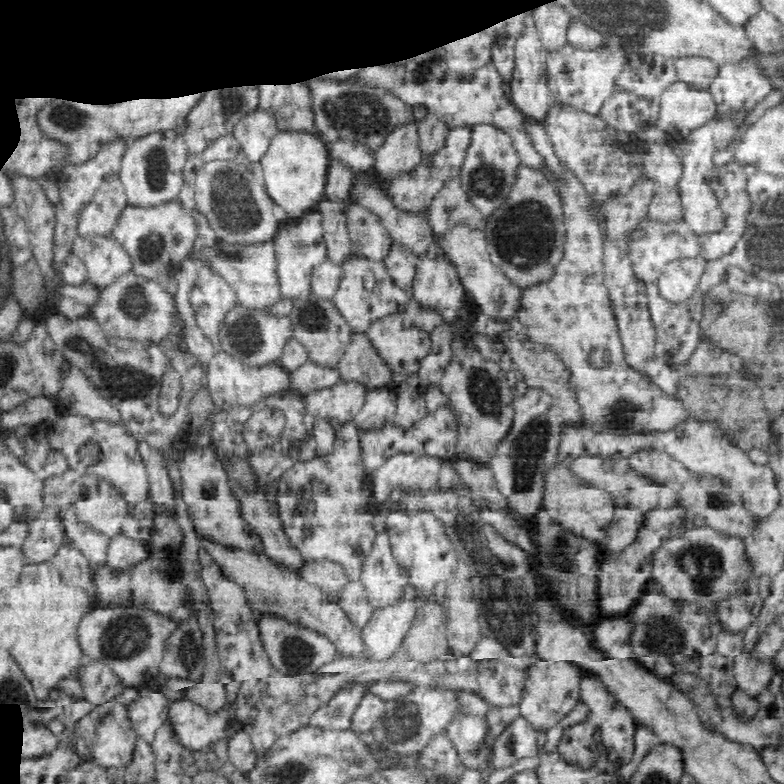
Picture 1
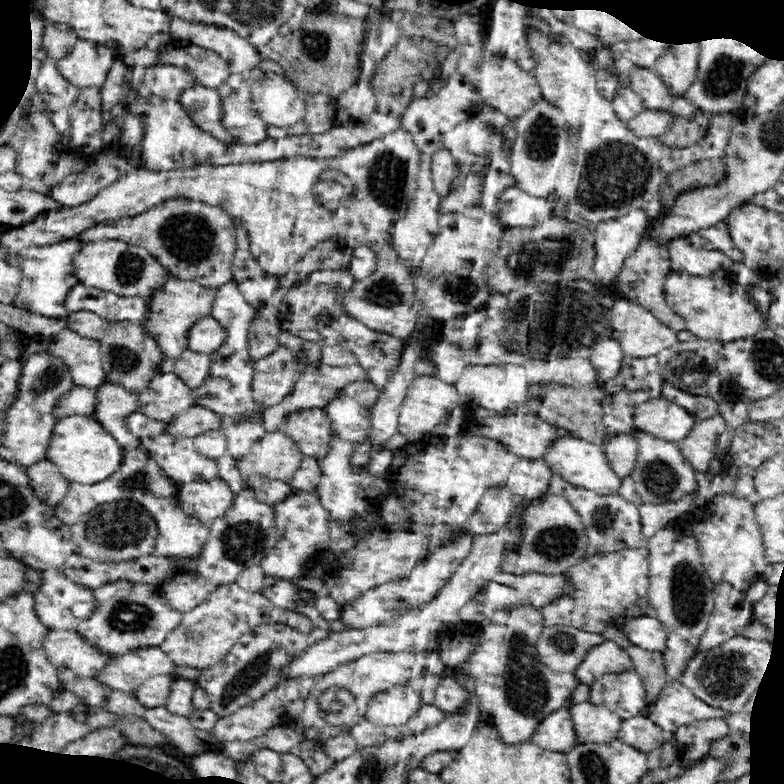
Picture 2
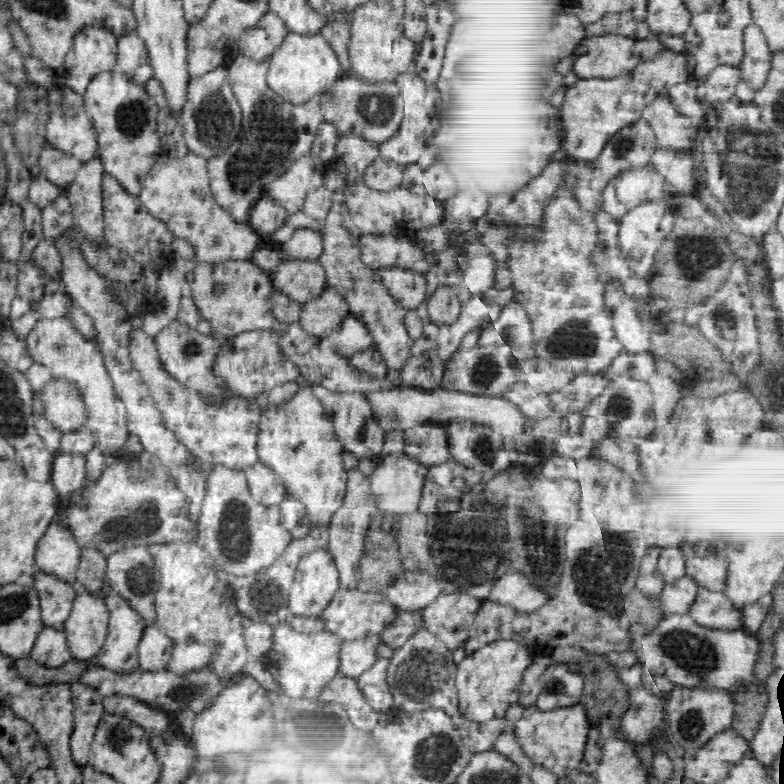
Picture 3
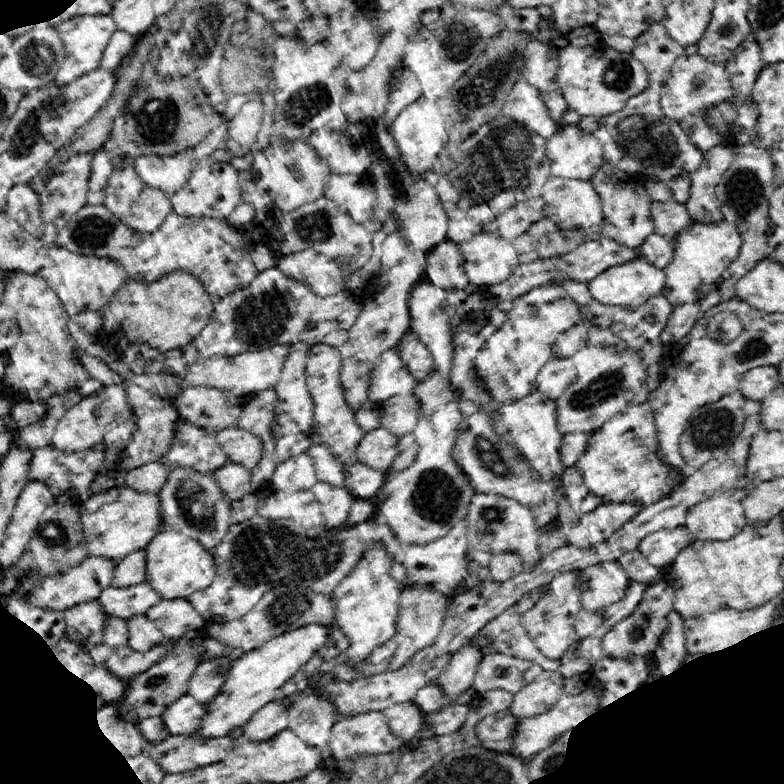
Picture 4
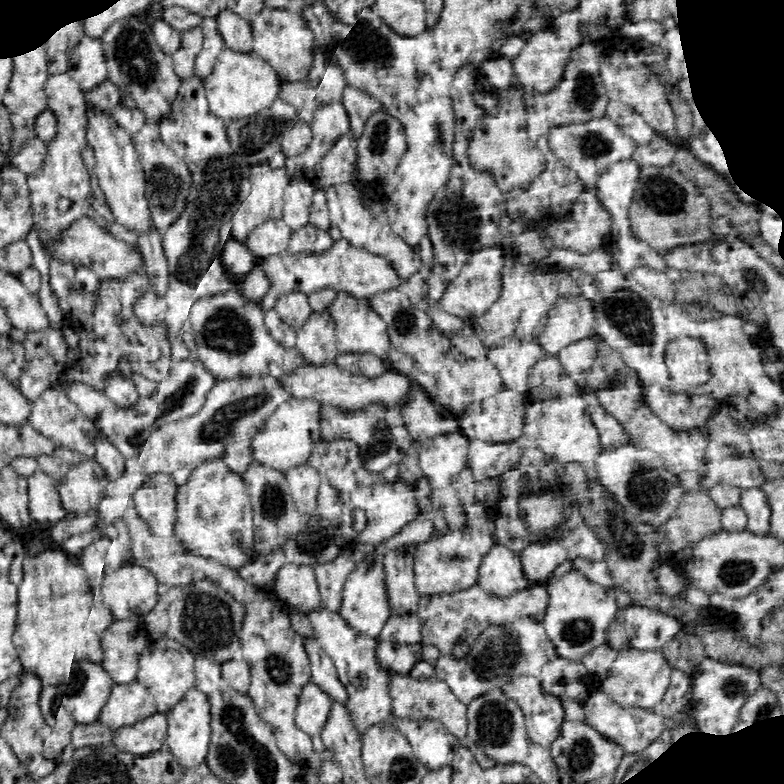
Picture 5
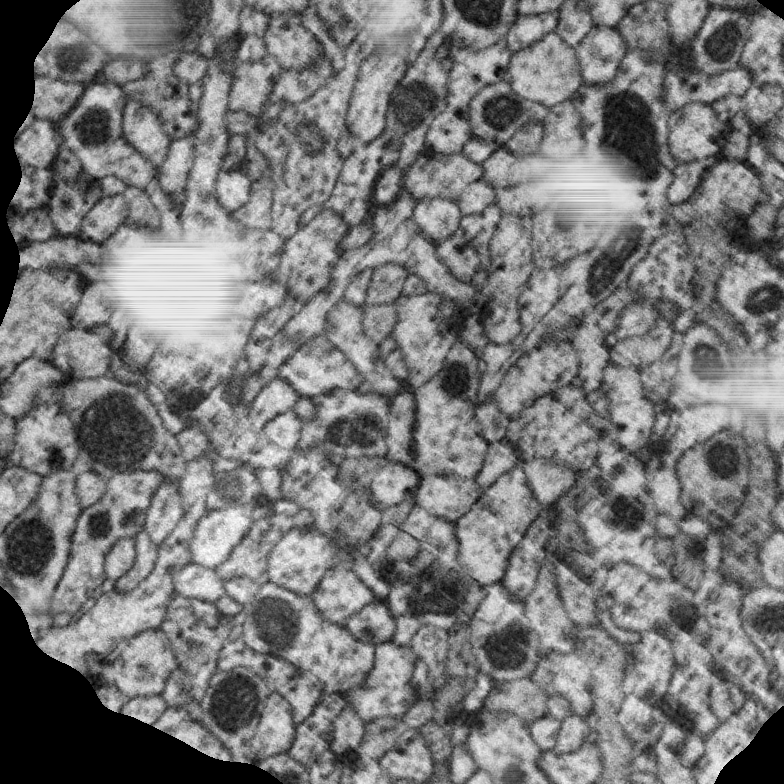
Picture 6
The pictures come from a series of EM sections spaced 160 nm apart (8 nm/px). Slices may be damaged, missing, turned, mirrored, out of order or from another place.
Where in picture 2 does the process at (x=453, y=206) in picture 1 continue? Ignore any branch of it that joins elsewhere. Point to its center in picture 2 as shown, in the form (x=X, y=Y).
(x=111, y=307)

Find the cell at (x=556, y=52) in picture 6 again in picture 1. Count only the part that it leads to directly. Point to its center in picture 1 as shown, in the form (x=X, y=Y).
(x=295, y=171)

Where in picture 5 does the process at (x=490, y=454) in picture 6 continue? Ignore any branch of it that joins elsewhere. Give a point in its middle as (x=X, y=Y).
(x=514, y=361)

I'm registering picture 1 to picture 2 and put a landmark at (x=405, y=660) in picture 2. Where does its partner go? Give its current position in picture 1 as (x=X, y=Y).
(x=148, y=512)

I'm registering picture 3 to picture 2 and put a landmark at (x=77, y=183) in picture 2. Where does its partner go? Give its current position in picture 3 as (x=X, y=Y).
(x=551, y=25)

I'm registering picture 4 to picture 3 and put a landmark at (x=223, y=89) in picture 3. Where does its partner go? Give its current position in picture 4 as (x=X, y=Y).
(x=248, y=623)

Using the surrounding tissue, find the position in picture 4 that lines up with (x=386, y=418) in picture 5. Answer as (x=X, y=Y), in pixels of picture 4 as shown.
(x=464, y=320)

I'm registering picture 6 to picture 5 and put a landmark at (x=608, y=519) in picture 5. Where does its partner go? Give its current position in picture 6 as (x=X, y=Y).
(x=462, y=645)

